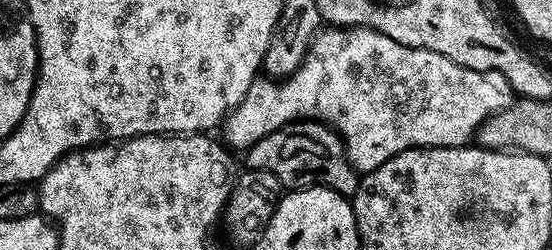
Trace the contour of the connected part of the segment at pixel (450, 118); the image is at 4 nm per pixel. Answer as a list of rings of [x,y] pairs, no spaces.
[[[325,27],[314,37],[303,63],[296,69],[290,77],[280,79],[258,79],[254,81],[253,86],[243,95],[243,99],[237,104],[229,116],[223,122],[225,129],[224,140],[230,146],[238,145],[241,151],[248,150],[250,145],[254,145],[259,139],[271,135],[271,131],[281,129],[285,125],[291,125],[298,119],[316,119],[332,125],[340,133],[345,142],[345,152],[349,154],[349,161],[357,170],[358,174],[364,175],[370,173],[372,169],[377,169],[383,163],[390,161],[395,155],[399,155],[408,149],[418,147],[428,147],[430,149],[442,149],[443,147],[455,147],[456,145],[468,145],[477,136],[477,128],[489,117],[494,117],[499,111],[513,104],[515,94],[511,83],[499,71],[475,71],[455,63],[450,57],[439,55],[435,51],[427,51],[419,47],[407,47],[403,43],[395,43],[387,35],[383,35],[374,29],[363,29],[360,27]]]

